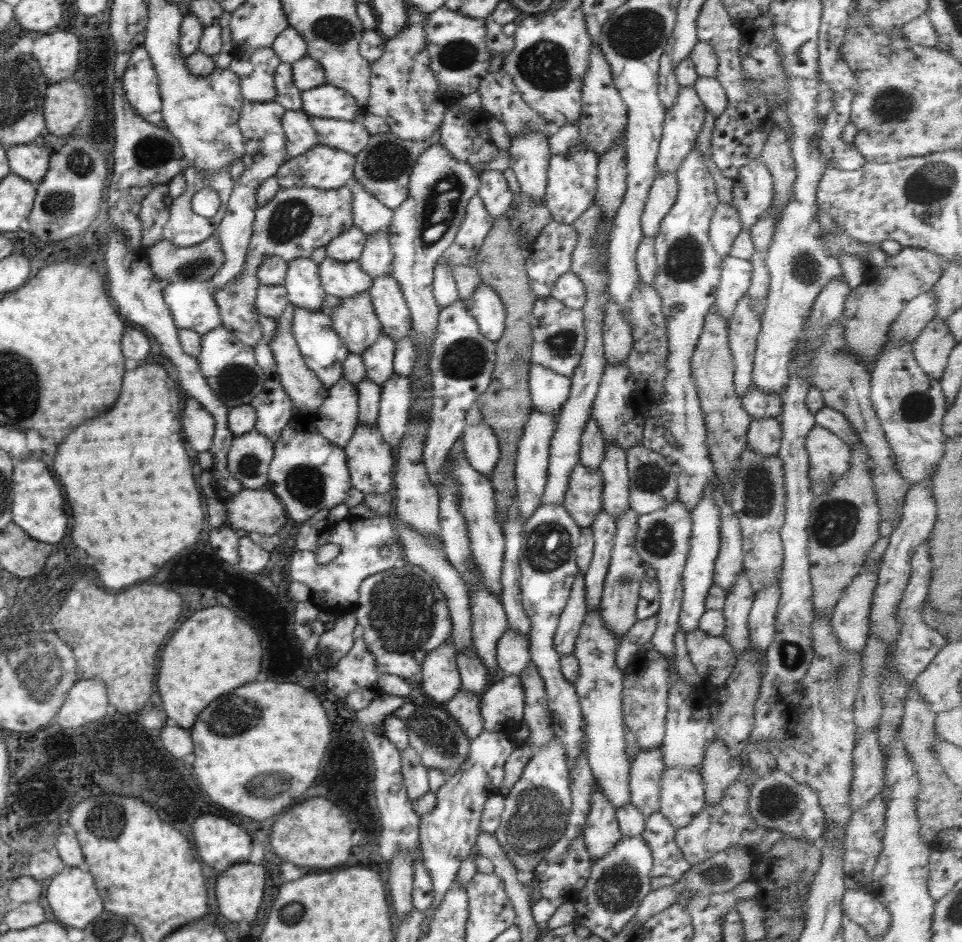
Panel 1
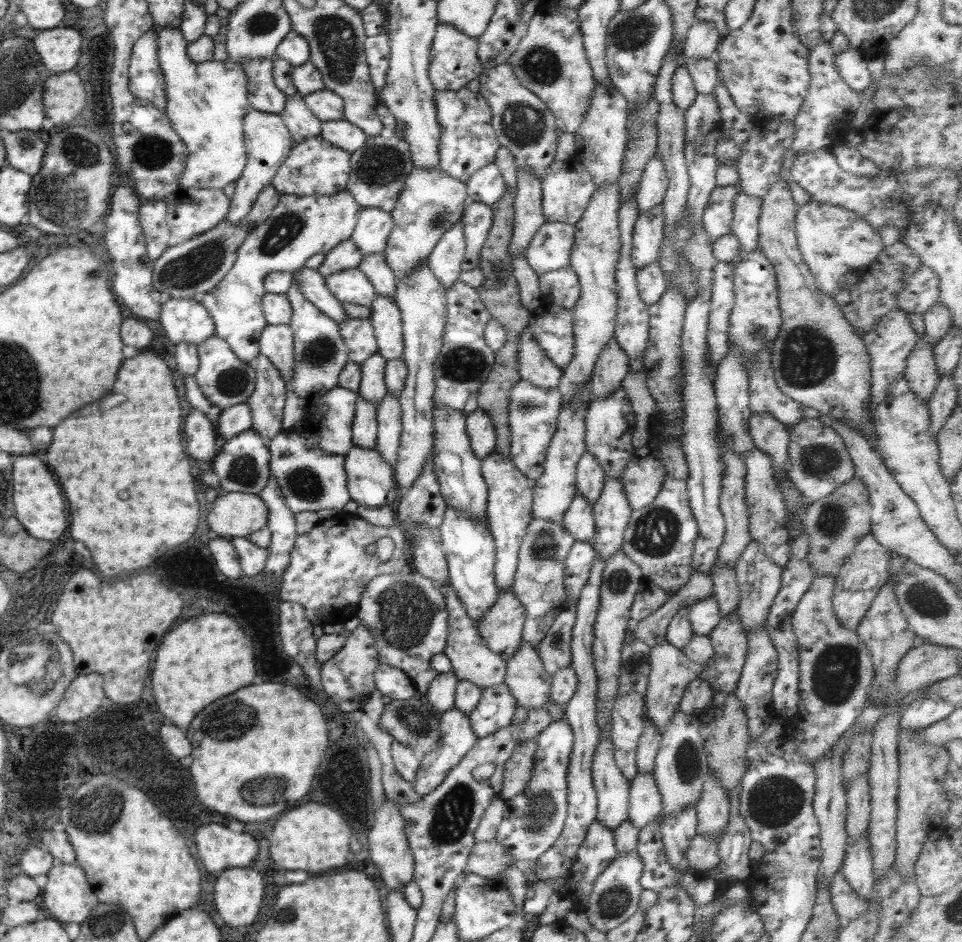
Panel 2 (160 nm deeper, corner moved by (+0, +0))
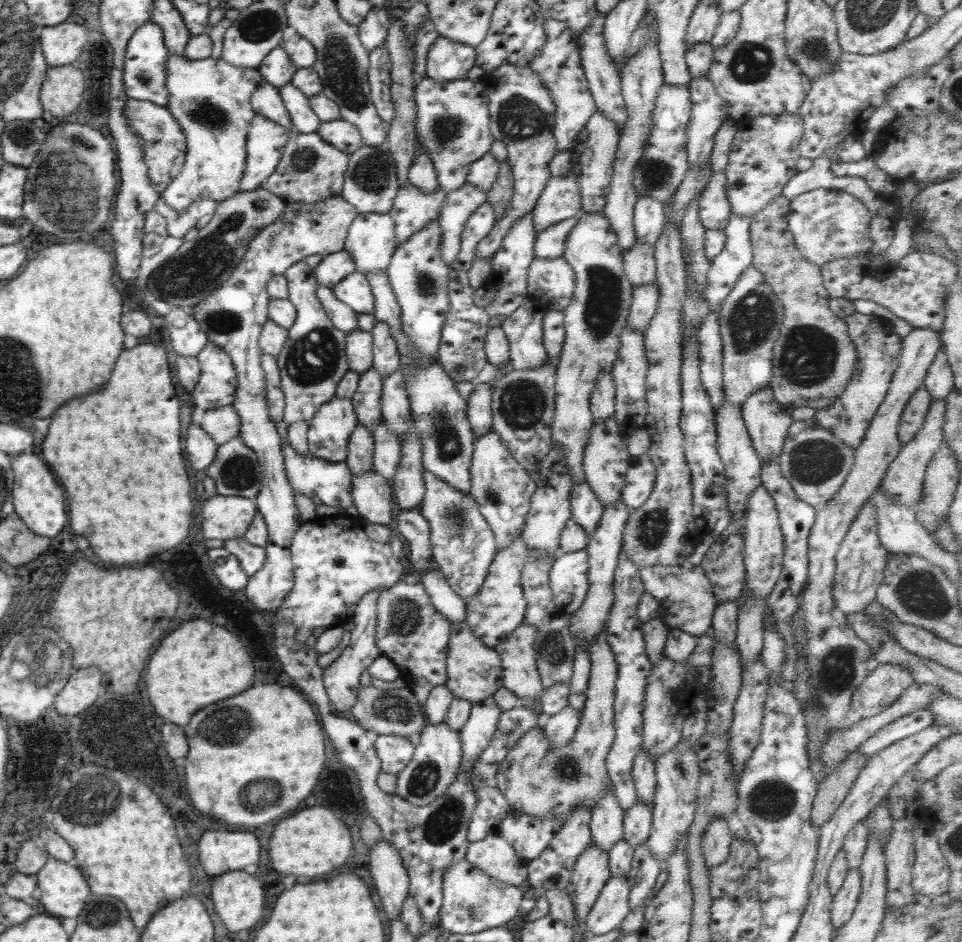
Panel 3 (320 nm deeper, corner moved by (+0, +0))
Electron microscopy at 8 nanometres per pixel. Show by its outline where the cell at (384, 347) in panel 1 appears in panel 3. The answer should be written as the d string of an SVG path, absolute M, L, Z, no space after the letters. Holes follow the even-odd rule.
M370 367L360 375L357 389L351 398L358 424L363 424L372 433L382 419L382 389L383 377Z

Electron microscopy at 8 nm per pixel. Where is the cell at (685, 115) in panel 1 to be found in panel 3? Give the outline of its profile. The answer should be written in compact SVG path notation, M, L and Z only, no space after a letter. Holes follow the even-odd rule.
M638 196L633 212L633 225L637 242L654 245L663 233L666 208L651 196Z

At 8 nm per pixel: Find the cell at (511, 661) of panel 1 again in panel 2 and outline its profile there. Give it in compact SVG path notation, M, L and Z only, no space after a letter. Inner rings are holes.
M508 590L499 594L476 624L488 648L506 662L520 646L525 614L521 600L513 594L513 590Z

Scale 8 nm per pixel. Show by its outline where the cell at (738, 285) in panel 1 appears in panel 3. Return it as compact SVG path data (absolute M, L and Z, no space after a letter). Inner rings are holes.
M710 310L697 332L701 366L700 378L715 411L725 400L722 372L723 344L718 322L719 316L719 310Z

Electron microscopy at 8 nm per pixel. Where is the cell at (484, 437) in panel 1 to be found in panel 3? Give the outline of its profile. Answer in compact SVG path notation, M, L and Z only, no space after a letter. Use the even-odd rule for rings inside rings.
M491 384L476 385L467 400L467 417L475 438L492 431Z

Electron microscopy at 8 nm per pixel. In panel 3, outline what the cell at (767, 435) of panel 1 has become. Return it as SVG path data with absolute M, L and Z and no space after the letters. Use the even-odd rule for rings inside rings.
M763 484L758 485L746 501L746 523L744 523L743 559L745 564L745 587L756 599L766 599L780 576L782 570L783 540L782 529L774 499Z

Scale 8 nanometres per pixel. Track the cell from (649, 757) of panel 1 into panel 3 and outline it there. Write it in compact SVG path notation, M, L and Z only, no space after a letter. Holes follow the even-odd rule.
M637 800L634 806L625 812L623 839L634 847L645 844L650 834L652 819L652 806L643 800Z

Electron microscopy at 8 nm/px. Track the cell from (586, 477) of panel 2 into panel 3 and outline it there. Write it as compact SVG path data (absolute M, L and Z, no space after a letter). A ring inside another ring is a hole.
M586 478L573 485L570 502L571 518L585 530L586 536L590 538L596 532L605 508L596 498L594 491L590 489Z

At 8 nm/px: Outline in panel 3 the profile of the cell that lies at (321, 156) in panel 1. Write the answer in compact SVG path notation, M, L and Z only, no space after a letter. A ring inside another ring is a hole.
M293 131L289 136L280 162L274 172L262 183L261 188L269 190L286 203L304 202L312 204L341 193L349 154L328 144L317 132L302 134Z

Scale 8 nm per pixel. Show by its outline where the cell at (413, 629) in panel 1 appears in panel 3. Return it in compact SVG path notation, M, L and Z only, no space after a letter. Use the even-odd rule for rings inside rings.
M402 579L378 595L376 644L381 655L397 666L406 687L421 704L433 688L446 682L450 629L451 622L432 606L421 583L406 584Z

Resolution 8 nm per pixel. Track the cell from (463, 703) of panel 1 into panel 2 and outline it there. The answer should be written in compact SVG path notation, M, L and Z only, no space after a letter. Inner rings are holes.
M455 706L441 712L440 717L439 745L421 758L416 778L412 782L415 791L420 796L432 792L447 777L450 770L462 760L462 757L466 756L466 753L479 739L476 737L476 733L474 733L474 729L471 727L469 715L464 714Z

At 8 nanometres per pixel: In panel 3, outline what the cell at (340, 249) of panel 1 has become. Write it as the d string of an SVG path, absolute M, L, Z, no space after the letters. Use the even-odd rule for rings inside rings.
M342 250L324 257L314 272L318 284L332 289L343 278L352 274L355 268L353 258Z

